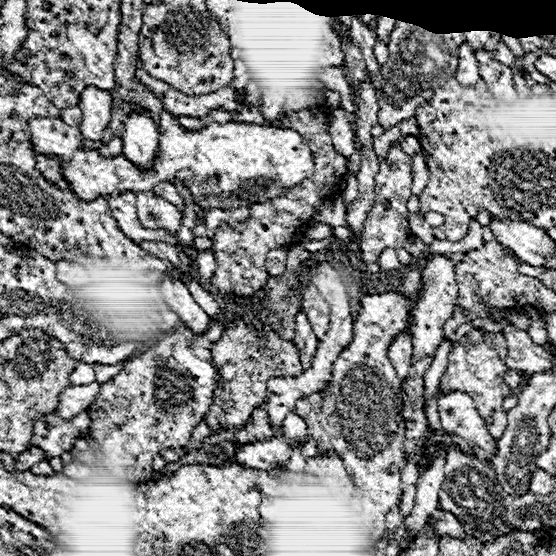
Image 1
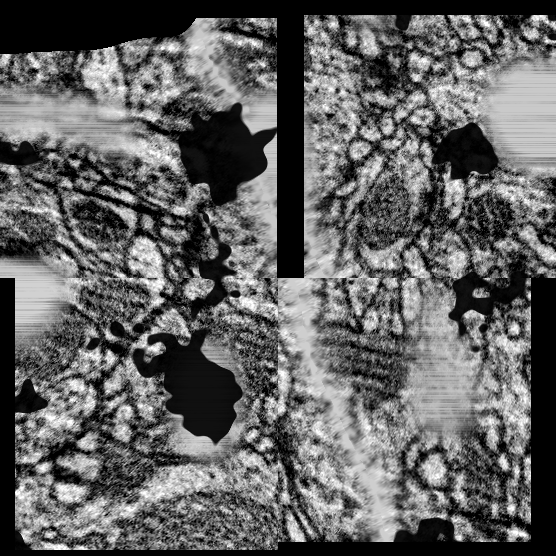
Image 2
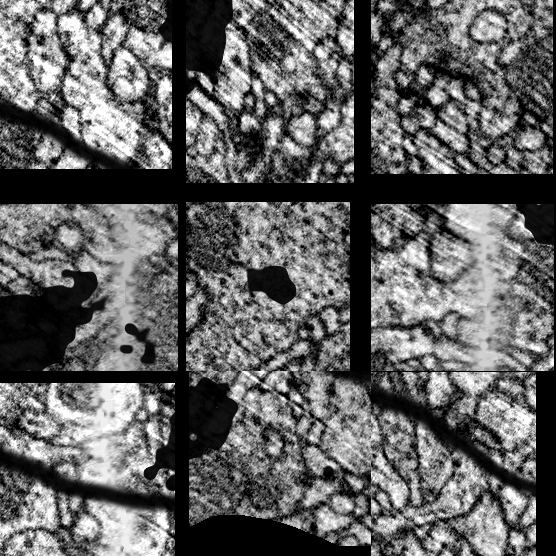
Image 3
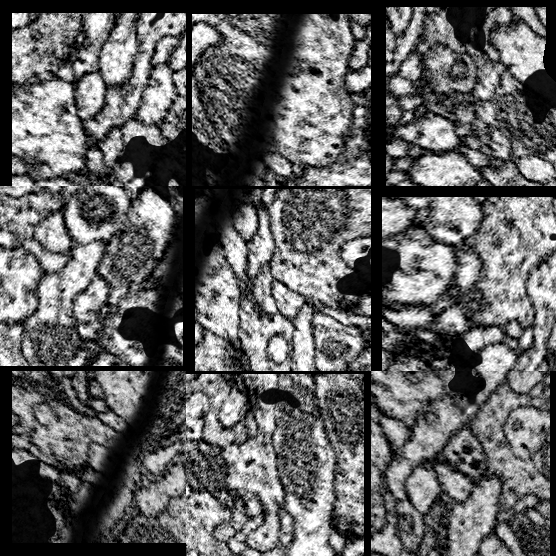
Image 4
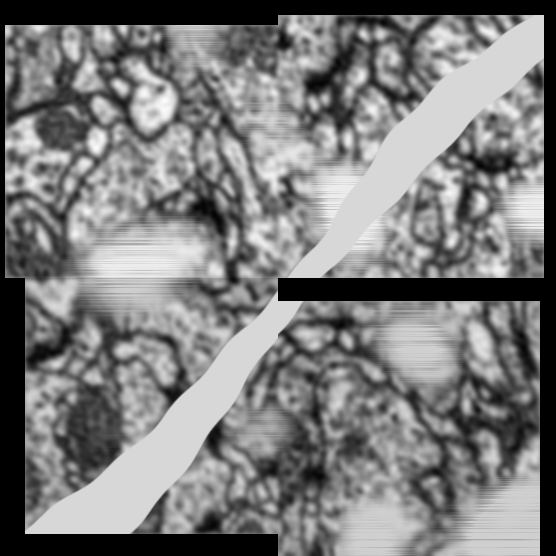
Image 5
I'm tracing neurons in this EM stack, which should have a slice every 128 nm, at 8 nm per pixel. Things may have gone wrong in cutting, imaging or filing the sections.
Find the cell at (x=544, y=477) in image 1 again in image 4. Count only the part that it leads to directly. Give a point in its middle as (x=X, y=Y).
(x=457, y=485)

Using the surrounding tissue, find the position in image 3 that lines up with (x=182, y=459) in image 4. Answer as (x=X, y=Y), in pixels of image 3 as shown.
(x=235, y=387)

